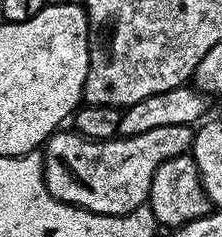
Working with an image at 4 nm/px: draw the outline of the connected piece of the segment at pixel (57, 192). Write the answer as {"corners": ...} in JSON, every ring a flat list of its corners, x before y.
{"corners":[[164,125,161,129,149,129,149,133,125,135,109,141,93,141,75,134,74,130,60,129,42,148,43,179,47,182,49,193,53,193,57,201,84,207,102,215,124,215,147,203,147,194,153,185,153,173,157,173,157,165,169,161,169,157,188,154,194,142,195,131,185,125]]}

